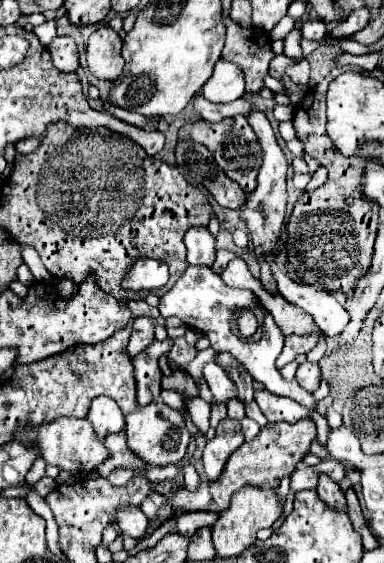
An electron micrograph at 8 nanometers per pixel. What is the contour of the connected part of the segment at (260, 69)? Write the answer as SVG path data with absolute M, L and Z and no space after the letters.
M223 17L227 27L227 41L221 57L239 65L245 73L245 95L259 95L265 87L263 79L269 73L269 63L275 57L271 49L271 39L265 31L251 27L245 29L233 23L229 17Z

